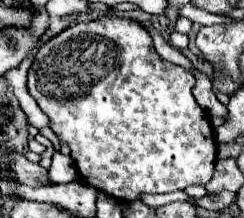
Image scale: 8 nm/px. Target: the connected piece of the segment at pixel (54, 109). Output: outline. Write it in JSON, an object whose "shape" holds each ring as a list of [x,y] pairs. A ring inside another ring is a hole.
{"shape":[[[118,16],[70,26],[38,50],[28,70],[28,92],[50,118],[58,140],[68,144],[80,178],[120,202],[140,200],[142,194],[184,190],[190,184],[204,186],[212,178],[216,136],[208,114],[192,96],[194,82],[192,72],[156,54],[150,34],[136,20]]]}

